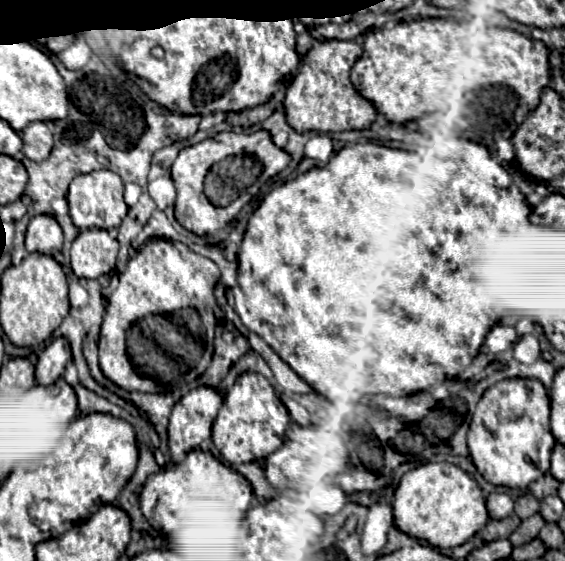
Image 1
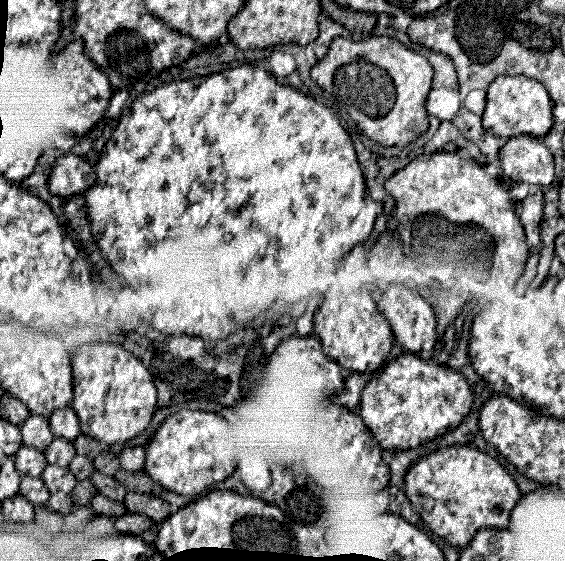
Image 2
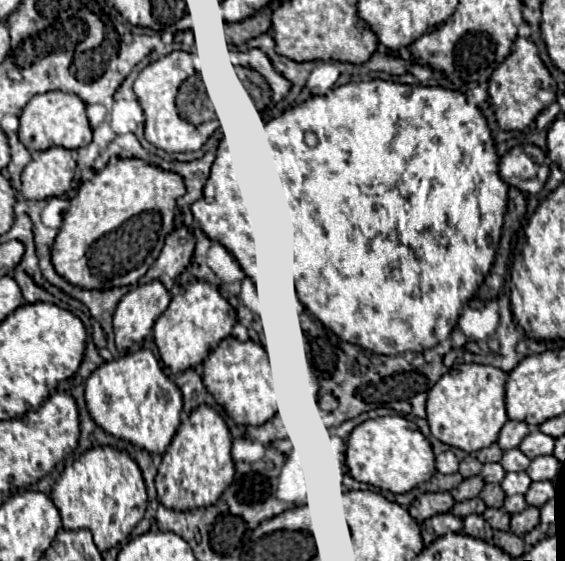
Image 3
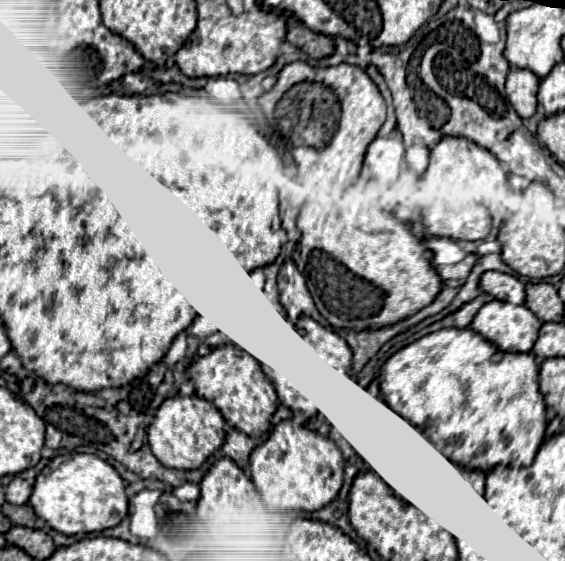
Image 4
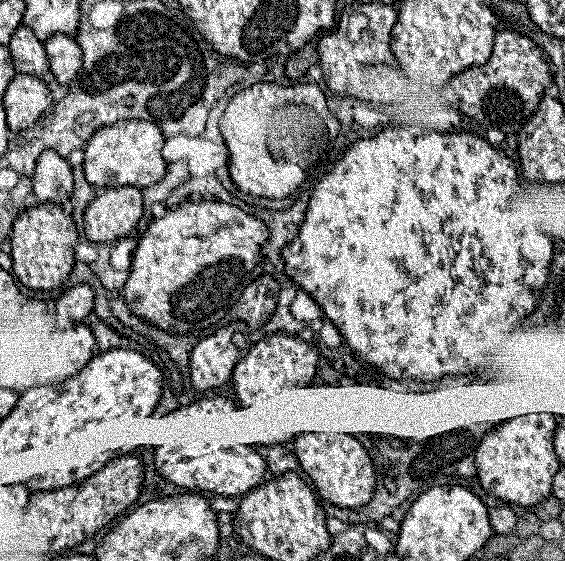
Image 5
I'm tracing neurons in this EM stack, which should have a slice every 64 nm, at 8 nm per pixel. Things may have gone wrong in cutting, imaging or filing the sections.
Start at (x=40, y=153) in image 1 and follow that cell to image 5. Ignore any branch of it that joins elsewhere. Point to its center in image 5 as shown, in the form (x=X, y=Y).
(x=63, y=52)

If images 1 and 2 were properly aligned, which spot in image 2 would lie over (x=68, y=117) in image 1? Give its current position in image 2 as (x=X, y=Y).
(x=538, y=18)

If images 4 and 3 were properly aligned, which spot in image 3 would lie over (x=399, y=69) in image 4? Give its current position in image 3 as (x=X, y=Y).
(x=128, y=41)

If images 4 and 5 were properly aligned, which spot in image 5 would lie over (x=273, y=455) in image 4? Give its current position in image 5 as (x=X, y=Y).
(x=238, y=455)

